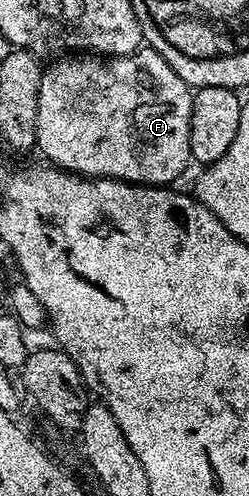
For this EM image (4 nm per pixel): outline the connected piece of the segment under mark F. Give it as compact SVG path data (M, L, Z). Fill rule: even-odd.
M140 47L135 53L129 53L123 57L107 57L98 55L66 55L61 59L54 59L51 65L45 66L42 78L40 79L40 95L38 96L38 110L36 111L36 149L46 156L45 160L49 164L56 165L60 169L67 169L69 173L77 173L84 177L107 177L108 179L116 179L117 181L131 181L133 185L157 185L159 187L170 187L175 184L174 180L185 171L189 165L192 165L190 156L190 120L192 119L192 103L194 102L194 93L191 86L184 83L184 79L180 79L180 75L176 75L176 71L172 71L172 67L168 67L168 63L152 48Z

